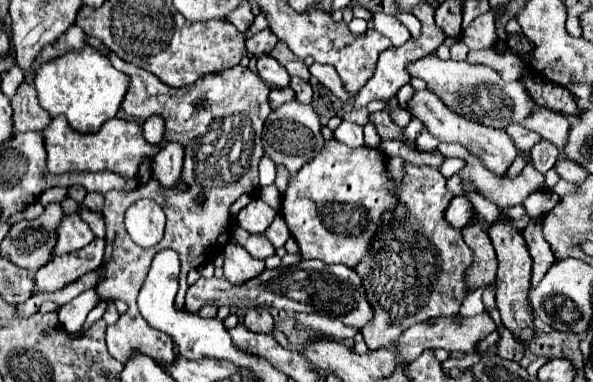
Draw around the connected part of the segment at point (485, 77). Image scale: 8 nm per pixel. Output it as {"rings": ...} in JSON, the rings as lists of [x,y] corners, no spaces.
{"rings":[[[435,55],[423,57],[415,63],[407,65],[407,71],[411,77],[421,77],[429,91],[433,91],[451,111],[457,115],[477,121],[489,127],[503,129],[511,123],[521,123],[531,115],[531,109],[535,107],[535,101],[531,101],[531,95],[527,93],[521,79],[505,83],[495,69],[487,69],[487,65],[471,65],[467,61],[443,61]]]}

